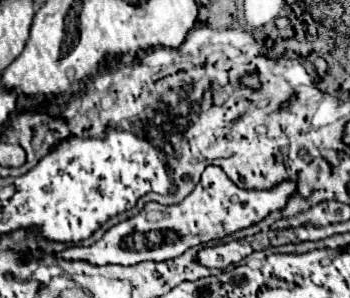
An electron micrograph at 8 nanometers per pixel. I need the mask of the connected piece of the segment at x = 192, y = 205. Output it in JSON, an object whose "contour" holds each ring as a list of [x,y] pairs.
{"contour":[[[207,166],[195,190],[181,204],[163,206],[157,202],[149,202],[137,216],[107,230],[105,236],[93,246],[89,248],[73,246],[57,256],[65,260],[87,260],[97,266],[103,264],[131,266],[143,260],[153,260],[153,262],[171,260],[181,256],[185,250],[193,246],[207,244],[211,240],[221,240],[237,230],[261,222],[271,212],[285,208],[289,196],[293,196],[295,190],[297,184],[293,184],[293,180],[283,180],[281,184],[275,184],[273,188],[267,190],[243,190],[235,186],[219,166]]]}

